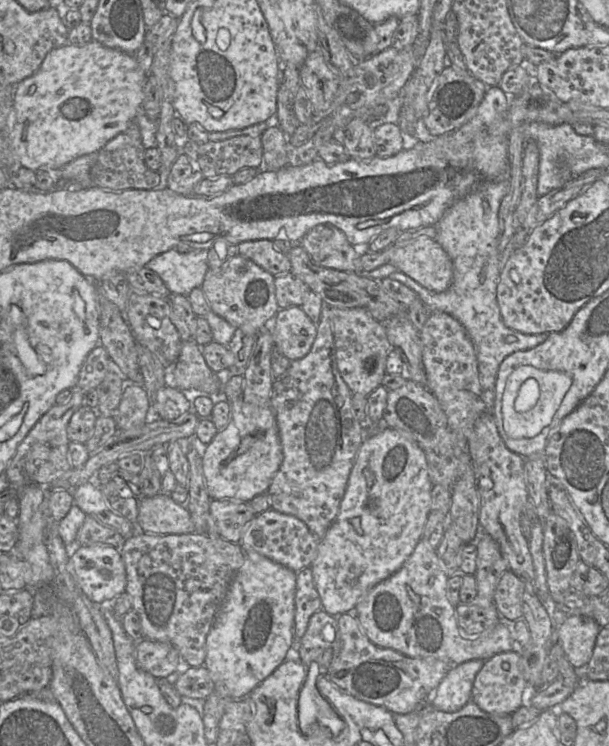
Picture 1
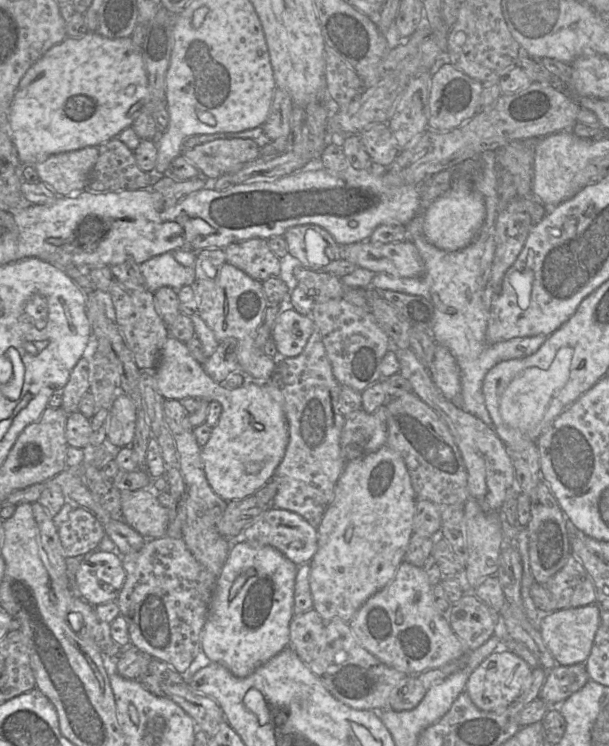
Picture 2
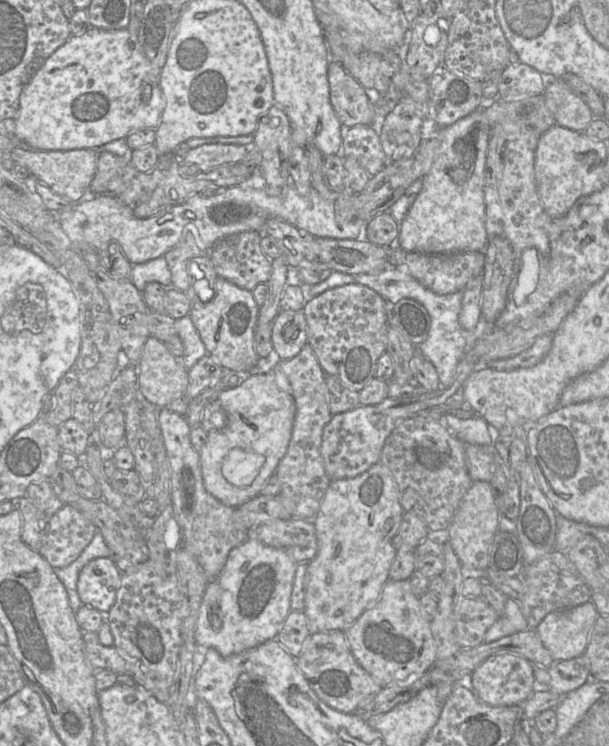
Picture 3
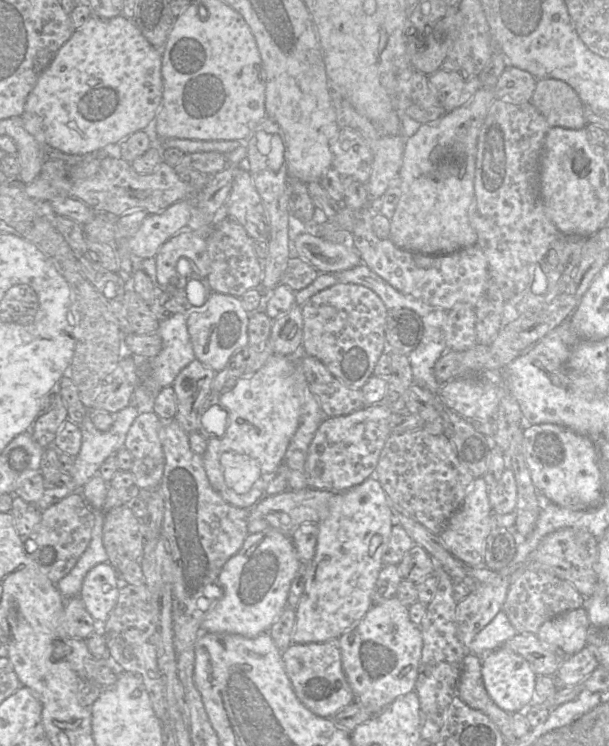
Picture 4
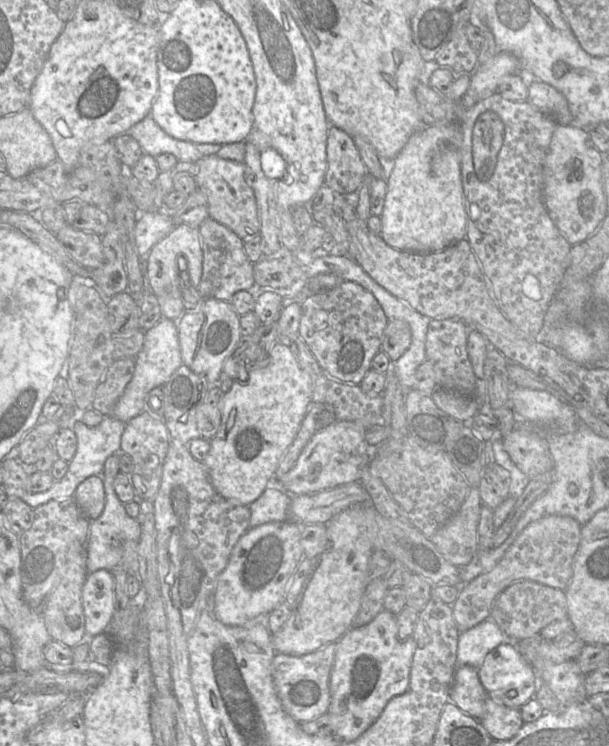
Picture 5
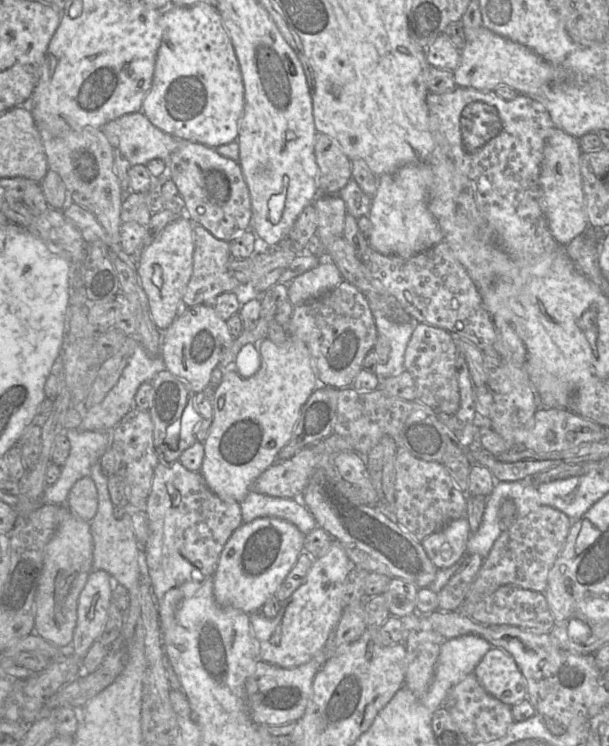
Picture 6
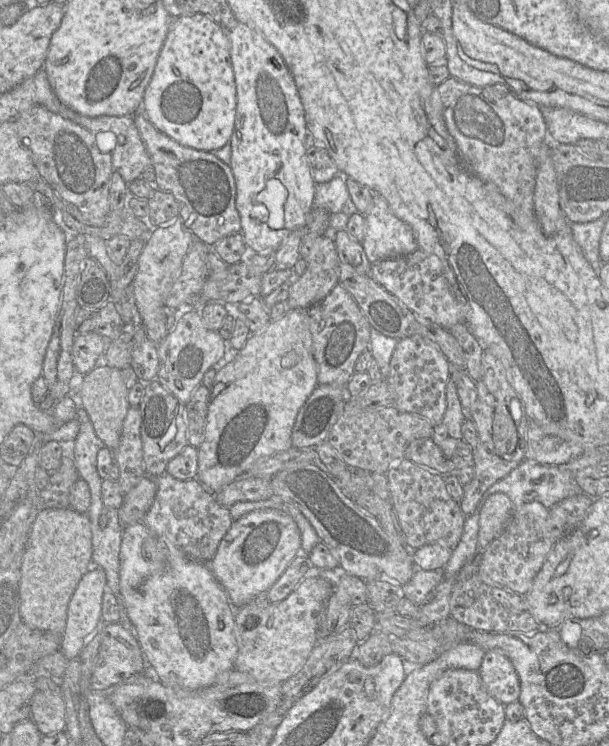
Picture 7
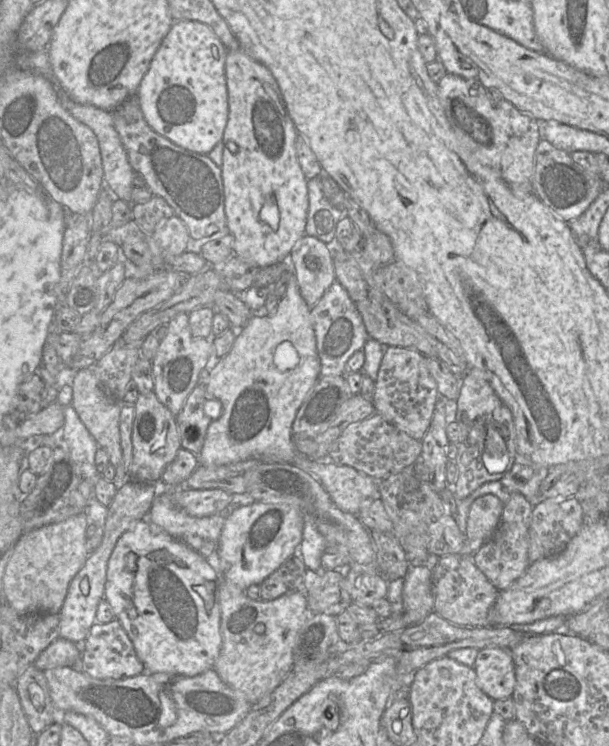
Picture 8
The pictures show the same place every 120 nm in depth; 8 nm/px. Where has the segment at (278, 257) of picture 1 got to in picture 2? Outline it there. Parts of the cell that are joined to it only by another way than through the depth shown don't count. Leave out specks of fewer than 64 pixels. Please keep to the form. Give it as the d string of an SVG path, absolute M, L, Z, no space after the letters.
M253 238L232 243L225 249L226 262L246 273L251 278L264 282L279 277L281 259L262 238Z

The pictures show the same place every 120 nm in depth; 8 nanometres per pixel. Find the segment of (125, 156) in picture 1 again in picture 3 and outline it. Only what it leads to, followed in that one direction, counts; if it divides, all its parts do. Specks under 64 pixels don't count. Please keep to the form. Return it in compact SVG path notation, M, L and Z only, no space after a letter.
M111 152L99 153L89 192L93 195L113 194L121 186L123 170L128 164L131 164L130 160Z

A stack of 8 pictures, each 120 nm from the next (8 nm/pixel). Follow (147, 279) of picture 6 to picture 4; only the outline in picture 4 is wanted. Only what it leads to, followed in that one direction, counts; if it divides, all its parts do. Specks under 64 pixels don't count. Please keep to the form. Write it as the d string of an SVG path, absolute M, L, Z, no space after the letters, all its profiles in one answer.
M184 231L166 241L157 254L156 275L159 287L172 295L178 306L186 306L186 288L193 281L191 274L182 276L177 270L180 258L191 261L192 271L200 277L207 277L210 271L210 259L206 239L196 232Z

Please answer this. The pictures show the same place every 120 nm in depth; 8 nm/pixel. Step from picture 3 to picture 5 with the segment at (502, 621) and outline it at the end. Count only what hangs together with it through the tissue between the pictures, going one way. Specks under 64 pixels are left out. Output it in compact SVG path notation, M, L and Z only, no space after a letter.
M488 618L477 626L461 632L458 640L457 666L470 665L479 668L486 655L509 641L495 621Z

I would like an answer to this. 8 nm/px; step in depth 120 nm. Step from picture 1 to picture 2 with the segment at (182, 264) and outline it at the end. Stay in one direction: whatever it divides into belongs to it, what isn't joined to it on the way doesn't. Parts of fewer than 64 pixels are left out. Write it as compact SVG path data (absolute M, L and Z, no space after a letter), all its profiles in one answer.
M171 252L155 256L139 265L145 279L145 287L154 292L161 287L179 290L184 286L192 286L196 279L193 266L178 263Z

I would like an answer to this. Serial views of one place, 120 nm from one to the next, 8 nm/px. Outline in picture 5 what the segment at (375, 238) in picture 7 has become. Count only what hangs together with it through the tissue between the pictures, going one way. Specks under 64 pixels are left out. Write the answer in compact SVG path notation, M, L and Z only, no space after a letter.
M458 123L421 127L391 162L385 162L387 191L379 218L380 237L387 245L425 254L466 239L461 146L462 132Z

